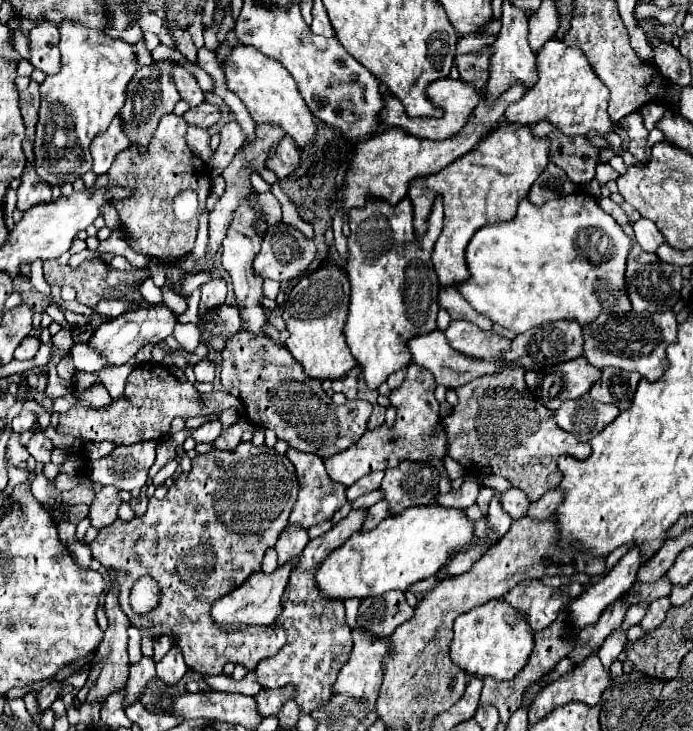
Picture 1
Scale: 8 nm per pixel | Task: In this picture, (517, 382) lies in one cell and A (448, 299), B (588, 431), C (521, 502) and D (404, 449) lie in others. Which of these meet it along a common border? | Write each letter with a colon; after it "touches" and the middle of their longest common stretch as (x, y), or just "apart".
A: apart
B: touches (567, 431)
C: touches (525, 494)
D: touches (445, 434)

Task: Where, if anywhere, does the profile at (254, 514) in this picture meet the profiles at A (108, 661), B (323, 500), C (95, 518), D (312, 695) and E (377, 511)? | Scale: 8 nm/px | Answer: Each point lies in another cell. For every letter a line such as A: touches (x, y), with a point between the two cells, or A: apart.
A: touches (119, 603)
B: touches (298, 486)
C: touches (108, 524)
D: touches (279, 649)
E: apart

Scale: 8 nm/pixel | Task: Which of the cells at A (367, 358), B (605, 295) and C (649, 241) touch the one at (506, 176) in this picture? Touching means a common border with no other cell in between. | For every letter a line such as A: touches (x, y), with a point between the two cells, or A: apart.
A: touches (426, 230)
B: touches (475, 233)
C: apart

